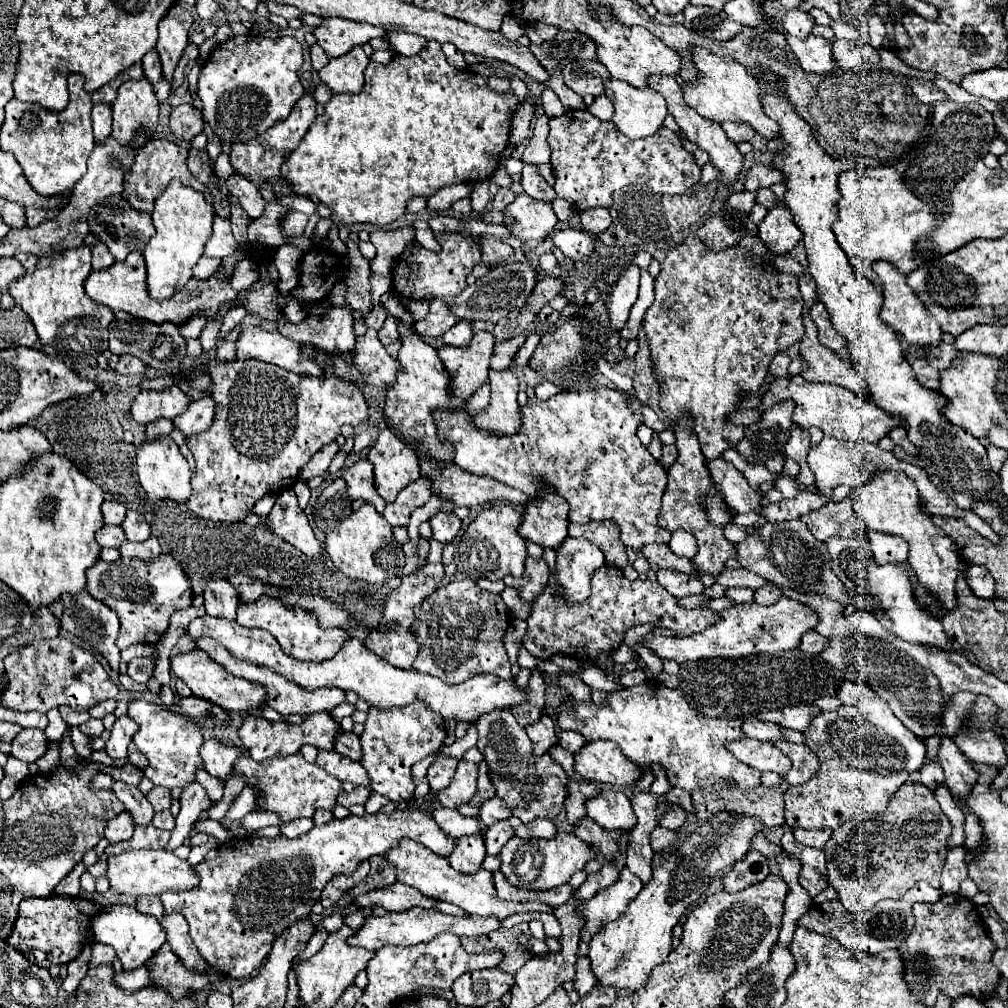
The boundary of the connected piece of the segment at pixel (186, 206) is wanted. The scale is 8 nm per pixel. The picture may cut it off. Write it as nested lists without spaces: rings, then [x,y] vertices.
[[[172,180],[156,198],[152,212],[156,234],[142,252],[148,266],[148,292],[154,300],[172,298],[172,294],[182,290],[192,278],[192,268],[204,254],[204,246],[212,236],[214,218],[216,214],[212,202],[204,194],[194,192],[190,186],[184,186],[180,180]]]

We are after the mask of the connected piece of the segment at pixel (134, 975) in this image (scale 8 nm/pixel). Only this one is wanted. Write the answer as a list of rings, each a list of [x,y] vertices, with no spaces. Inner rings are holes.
[[[146,966],[136,968],[136,970],[128,970],[128,972],[120,972],[114,976],[114,980],[124,990],[140,990],[140,988],[154,984],[150,978],[150,970]]]

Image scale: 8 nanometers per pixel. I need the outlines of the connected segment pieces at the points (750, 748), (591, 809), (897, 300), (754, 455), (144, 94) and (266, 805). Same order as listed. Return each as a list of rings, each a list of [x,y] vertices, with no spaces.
[[[740,738],[734,742],[728,742],[728,750],[744,764],[760,770],[760,772],[776,772],[776,774],[788,774],[790,760],[780,750],[776,750],[770,742],[760,742],[752,738]]]
[[[602,790],[594,798],[584,802],[584,806],[586,816],[596,820],[606,830],[622,832],[636,826],[636,814],[622,790]]]
[[[876,262],[872,264],[874,272],[878,274],[880,282],[882,282],[882,308],[880,308],[880,318],[884,324],[888,324],[896,334],[902,334],[910,344],[938,344],[942,330],[936,324],[934,316],[928,312],[928,308],[924,308],[924,304],[920,304],[918,296],[912,292],[912,288],[908,288],[906,284],[906,274],[900,274],[898,268],[894,264],[888,262]]]
[[[784,400],[764,410],[758,422],[746,428],[746,436],[738,444],[738,454],[752,466],[764,464],[778,452],[784,452],[784,444],[792,426],[792,400]]]
[[[126,80],[118,88],[118,96],[112,104],[114,128],[112,136],[120,144],[130,144],[138,126],[156,130],[158,124],[158,98],[154,96],[148,80]]]
[[[300,752],[296,756],[264,760],[264,762],[256,762],[248,754],[242,754],[234,770],[246,774],[248,782],[254,788],[258,788],[256,810],[276,812],[282,818],[282,822],[292,822],[296,818],[312,818],[318,808],[332,810],[336,806],[336,796],[344,792],[340,780],[328,776],[328,772],[324,772],[318,764],[308,764]]]

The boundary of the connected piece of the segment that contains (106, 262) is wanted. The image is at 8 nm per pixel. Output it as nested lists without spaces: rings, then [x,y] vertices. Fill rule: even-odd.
[[[96,240],[94,246],[92,246],[92,268],[94,268],[94,270],[106,270],[106,268],[110,268],[114,262],[116,262],[116,260],[114,260],[114,256],[108,252],[108,248],[104,248],[104,244]]]

